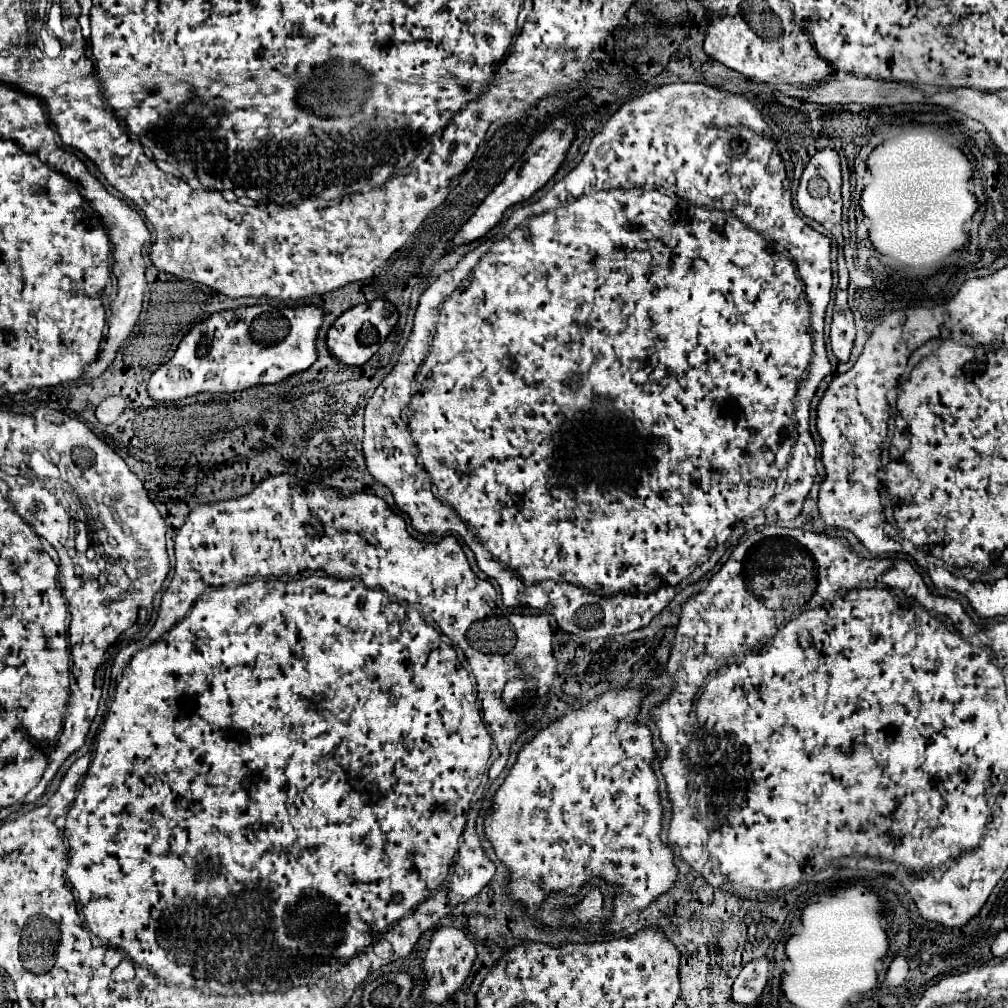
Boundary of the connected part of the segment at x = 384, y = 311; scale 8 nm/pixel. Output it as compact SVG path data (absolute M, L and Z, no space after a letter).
M384 299L356 305L348 309L346 313L342 313L340 319L336 319L336 323L330 327L328 339L326 339L328 349L336 359L340 359L346 365L362 365L380 349L380 345L386 341L390 331L396 327L398 317L400 315L394 303L384 301Z

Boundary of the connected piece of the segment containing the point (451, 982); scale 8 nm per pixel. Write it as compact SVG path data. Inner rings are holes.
M438 927L432 935L432 945L424 959L424 973L428 977L426 991L424 991L426 1001L444 1003L456 989L460 989L470 973L474 959L476 959L474 943L462 931L458 931L454 927Z

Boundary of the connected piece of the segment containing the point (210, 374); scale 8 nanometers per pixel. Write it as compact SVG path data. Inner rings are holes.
M246 305L212 313L196 323L180 341L174 357L152 373L148 393L158 401L174 401L200 391L242 391L254 385L278 383L316 361L316 339L322 321L324 309L320 305ZM204 339L208 343L200 347Z

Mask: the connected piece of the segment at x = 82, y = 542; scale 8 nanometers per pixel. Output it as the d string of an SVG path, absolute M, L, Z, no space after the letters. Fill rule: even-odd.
M76 519L75 526L78 528L77 535L75 536L75 550L84 553L90 546L86 522Z

